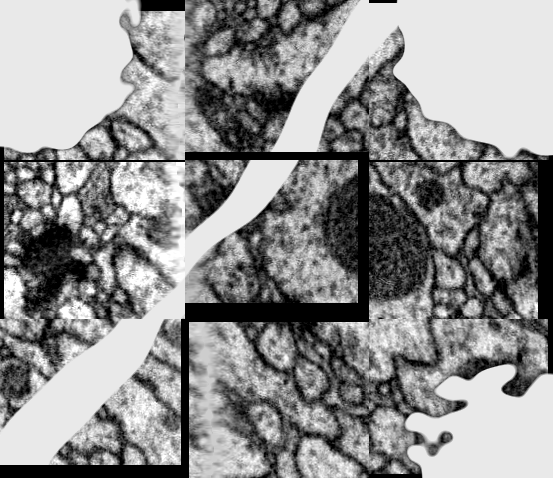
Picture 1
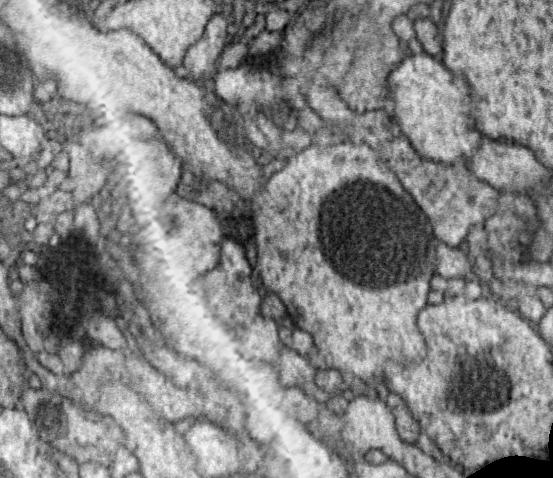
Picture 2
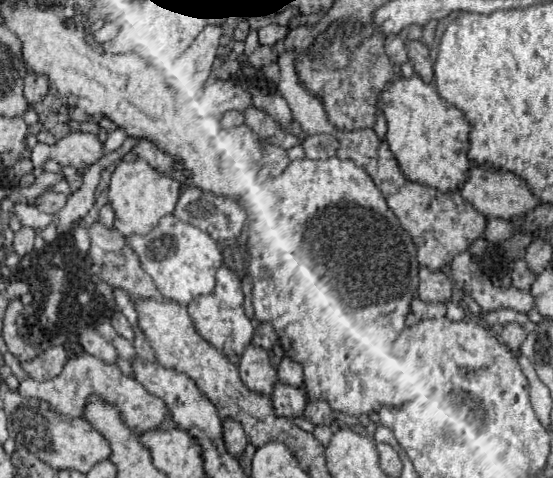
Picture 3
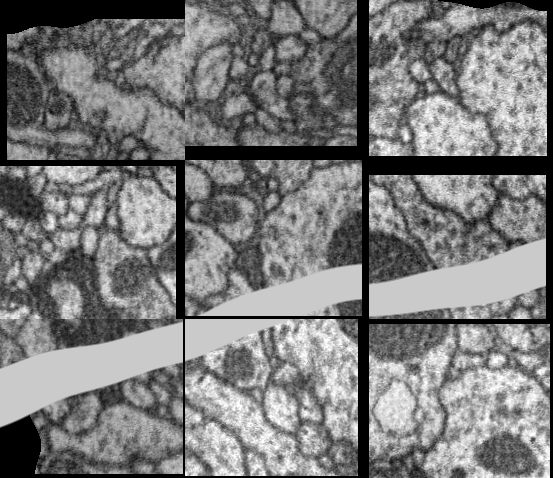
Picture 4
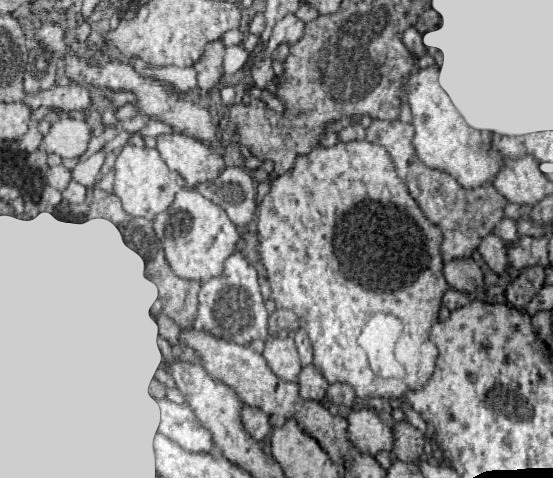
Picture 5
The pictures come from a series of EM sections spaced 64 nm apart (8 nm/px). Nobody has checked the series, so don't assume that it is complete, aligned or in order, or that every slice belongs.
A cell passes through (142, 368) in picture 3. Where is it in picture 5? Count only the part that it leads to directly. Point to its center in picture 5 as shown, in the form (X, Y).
(219, 410)

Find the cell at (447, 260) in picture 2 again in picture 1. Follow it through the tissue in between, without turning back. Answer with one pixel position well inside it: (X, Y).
(450, 274)

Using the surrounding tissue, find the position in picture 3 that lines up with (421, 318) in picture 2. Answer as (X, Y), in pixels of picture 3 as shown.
(397, 340)

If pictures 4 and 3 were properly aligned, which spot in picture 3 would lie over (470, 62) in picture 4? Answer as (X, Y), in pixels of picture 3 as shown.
(448, 48)

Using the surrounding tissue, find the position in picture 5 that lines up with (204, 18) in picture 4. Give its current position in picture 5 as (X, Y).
(202, 7)

